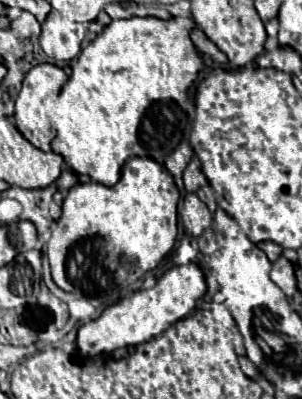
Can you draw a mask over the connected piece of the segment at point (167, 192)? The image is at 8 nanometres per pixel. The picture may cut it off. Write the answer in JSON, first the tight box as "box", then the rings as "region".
{"box":[46,157,180,299],"region":[[[130,157],[124,167],[122,167],[122,177],[120,181],[114,185],[114,187],[106,187],[106,185],[100,185],[96,181],[88,181],[88,183],[78,183],[70,189],[68,197],[64,199],[64,205],[62,205],[62,217],[56,221],[54,225],[54,231],[52,231],[52,237],[46,245],[48,249],[48,259],[50,259],[50,269],[52,269],[52,279],[54,283],[64,289],[64,291],[72,291],[72,293],[80,293],[88,299],[96,299],[96,297],[114,297],[118,295],[120,289],[124,289],[126,285],[134,283],[136,279],[140,279],[146,271],[152,271],[174,247],[174,241],[176,241],[176,233],[178,233],[178,199],[180,199],[180,193],[178,193],[178,187],[174,185],[174,179],[172,175],[166,171],[164,165],[160,165],[158,161],[150,159],[150,157]]]}

